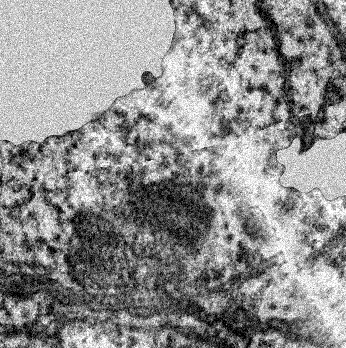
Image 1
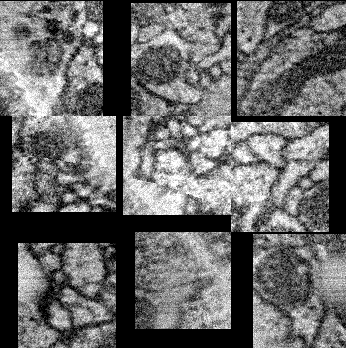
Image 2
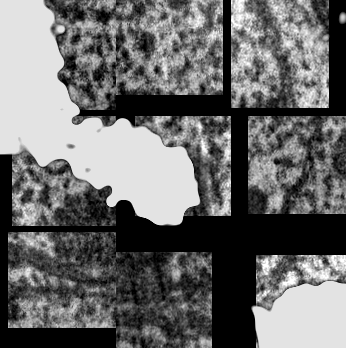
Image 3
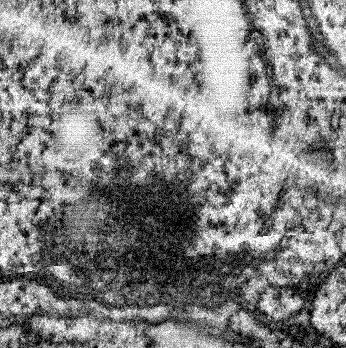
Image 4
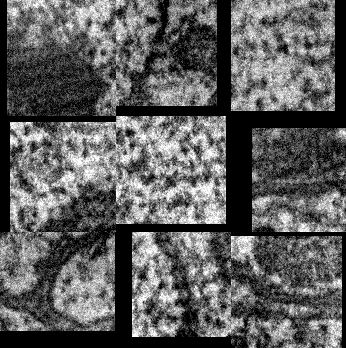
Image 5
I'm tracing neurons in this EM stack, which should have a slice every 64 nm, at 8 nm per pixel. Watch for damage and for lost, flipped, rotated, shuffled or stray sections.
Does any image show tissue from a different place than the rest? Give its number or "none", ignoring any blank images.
2

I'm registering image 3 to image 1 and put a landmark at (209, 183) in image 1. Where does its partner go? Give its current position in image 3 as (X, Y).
(208, 163)

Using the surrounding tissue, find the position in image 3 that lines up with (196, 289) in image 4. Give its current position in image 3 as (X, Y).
(153, 304)

